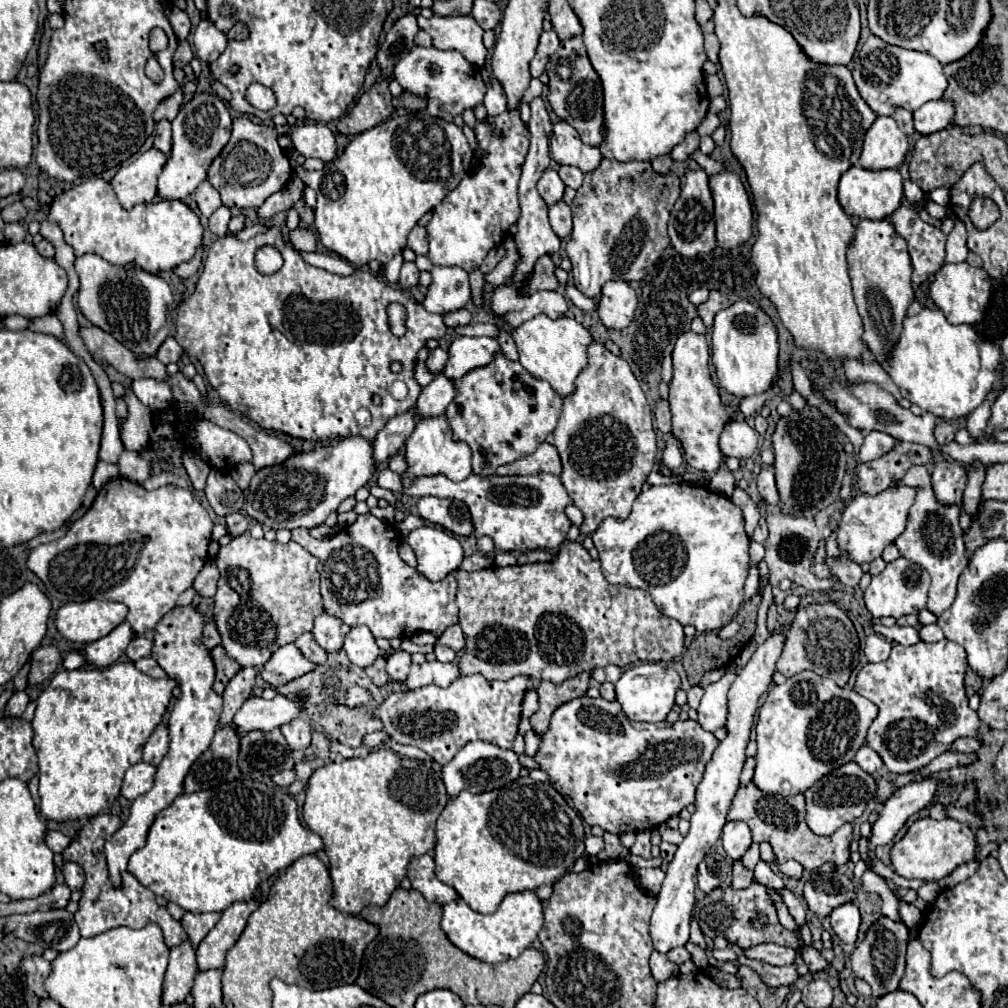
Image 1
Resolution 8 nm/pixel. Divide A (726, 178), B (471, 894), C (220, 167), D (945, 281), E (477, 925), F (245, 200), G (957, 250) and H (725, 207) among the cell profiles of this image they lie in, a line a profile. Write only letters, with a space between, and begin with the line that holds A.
A H
B
C F
D
E
G

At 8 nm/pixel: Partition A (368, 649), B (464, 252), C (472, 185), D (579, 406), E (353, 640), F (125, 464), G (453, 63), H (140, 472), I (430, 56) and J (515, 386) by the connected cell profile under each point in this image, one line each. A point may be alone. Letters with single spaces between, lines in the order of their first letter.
A E
B C
D
F H
G I
J

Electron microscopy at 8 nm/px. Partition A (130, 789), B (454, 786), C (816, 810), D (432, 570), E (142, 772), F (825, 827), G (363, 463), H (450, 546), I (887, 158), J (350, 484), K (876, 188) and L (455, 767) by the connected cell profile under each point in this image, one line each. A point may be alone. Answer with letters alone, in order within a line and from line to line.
A E
B L
C F
D H
G J
I
K

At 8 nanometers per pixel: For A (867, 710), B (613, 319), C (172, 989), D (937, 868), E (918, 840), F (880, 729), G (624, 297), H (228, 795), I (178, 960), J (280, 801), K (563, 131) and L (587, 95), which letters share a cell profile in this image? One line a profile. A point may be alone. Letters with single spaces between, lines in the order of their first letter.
A
B G
C I
D E
F
H J
K
L

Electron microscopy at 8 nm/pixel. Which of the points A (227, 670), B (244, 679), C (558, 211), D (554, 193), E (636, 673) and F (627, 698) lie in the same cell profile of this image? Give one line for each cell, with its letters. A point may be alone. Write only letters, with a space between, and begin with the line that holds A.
A
B
C
D
E F

